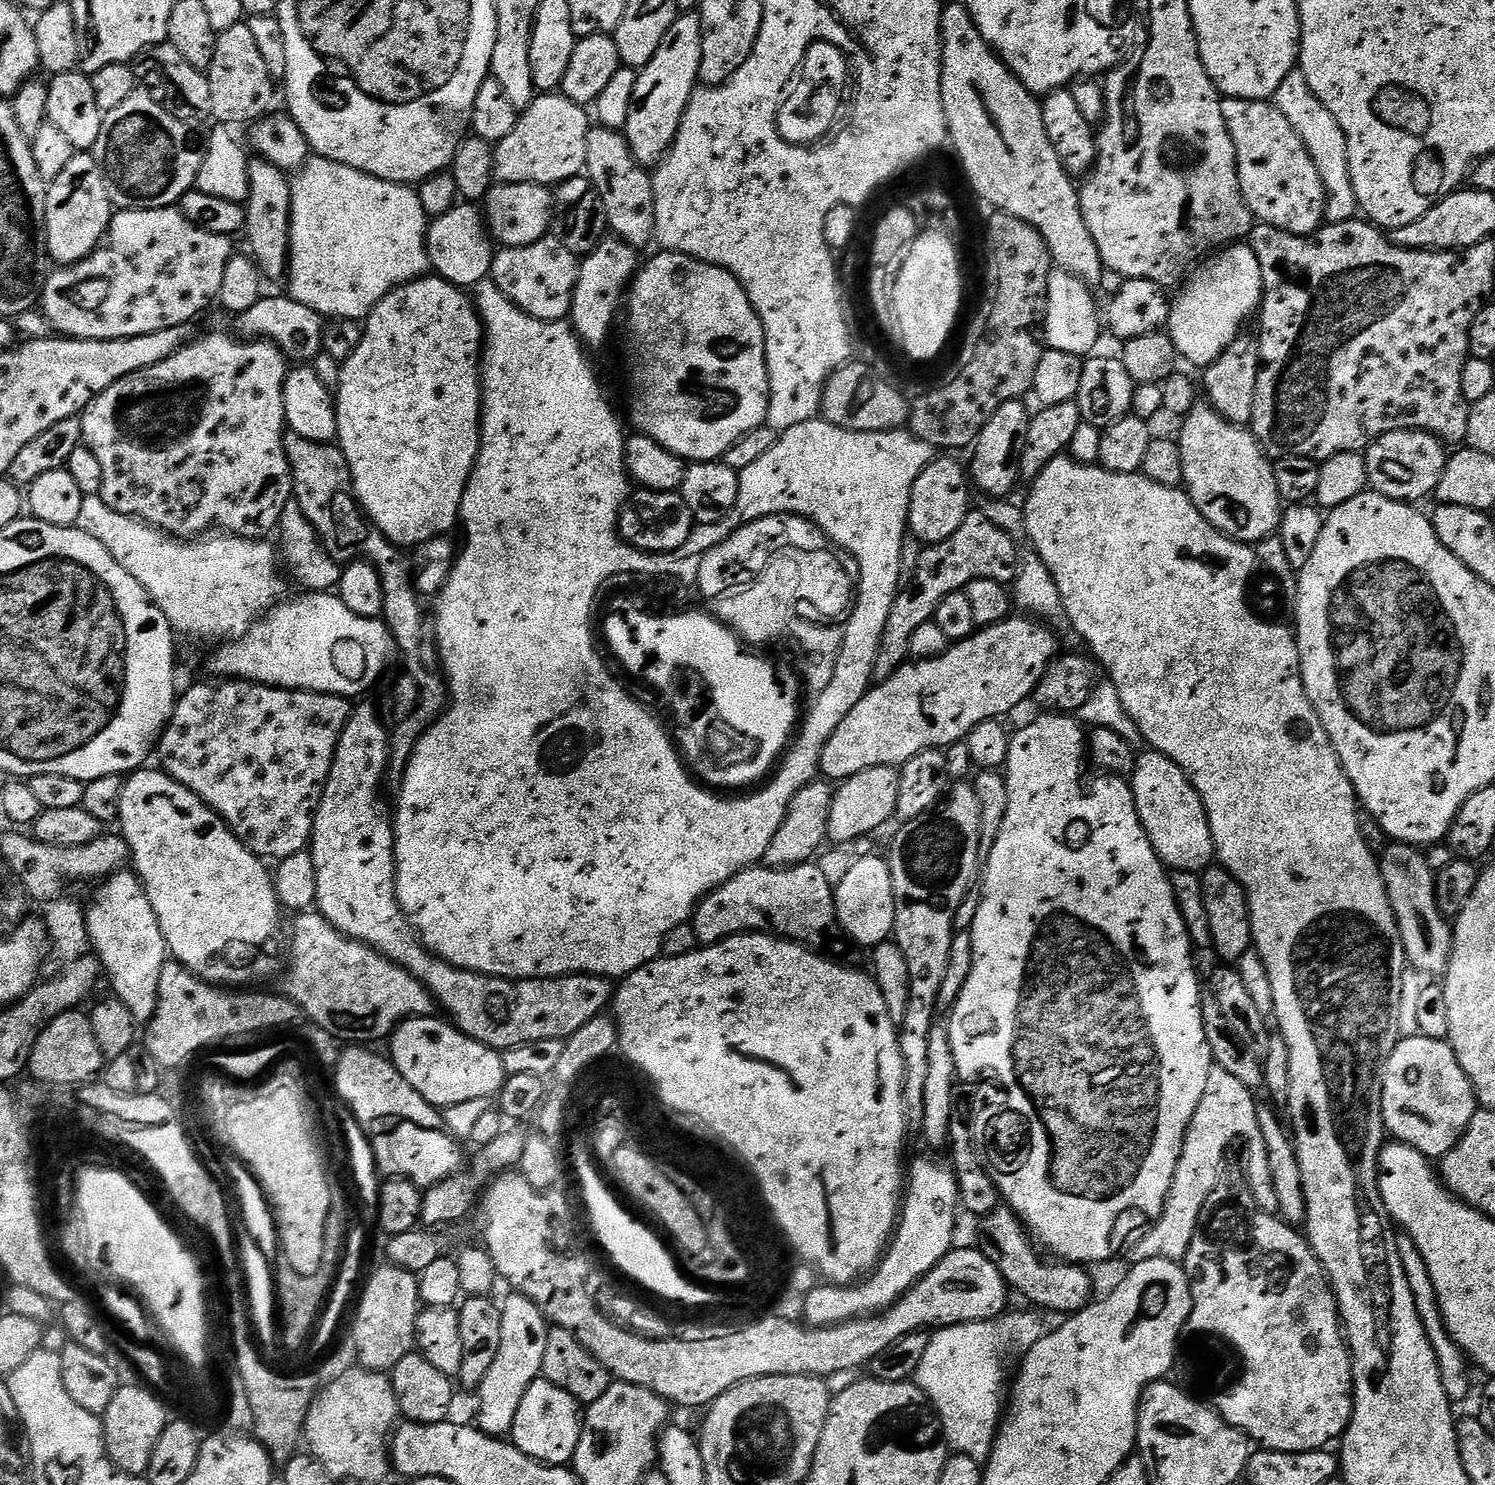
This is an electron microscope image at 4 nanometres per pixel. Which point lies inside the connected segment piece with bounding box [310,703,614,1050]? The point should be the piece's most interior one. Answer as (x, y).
(353, 839)

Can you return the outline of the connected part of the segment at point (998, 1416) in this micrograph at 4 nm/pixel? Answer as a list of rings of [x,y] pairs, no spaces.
[[[1028,1311],[1032,1312],[1016,1312],[1013,1316],[997,1316],[995,1320],[979,1320],[938,1328],[929,1335],[926,1355],[922,1357],[922,1366],[918,1366],[914,1380],[927,1396],[929,1404],[935,1408],[936,1415],[940,1417],[944,1442],[955,1455],[969,1456],[984,1462],[992,1453],[992,1443],[996,1441],[996,1433],[1002,1423],[1000,1387],[1004,1384],[1004,1359],[1012,1347],[1023,1349],[1029,1342],[1040,1340],[1046,1334],[1043,1320],[1045,1317],[1039,1311]]]

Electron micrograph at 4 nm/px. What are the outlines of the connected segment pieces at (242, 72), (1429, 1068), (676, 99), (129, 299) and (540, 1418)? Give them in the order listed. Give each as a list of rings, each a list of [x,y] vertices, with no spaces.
[[[247,22],[230,26],[230,30],[217,35],[214,62],[210,62],[206,75],[210,82],[213,121],[224,126],[248,126],[269,114],[274,81],[270,70],[266,70],[266,62],[258,50],[254,34],[250,34]]]
[[[1405,1036],[1384,1064],[1382,1110],[1384,1127],[1393,1141],[1409,1144],[1429,1158],[1443,1158],[1470,1126],[1478,1101],[1447,1040]]]
[[[688,10],[677,15],[670,30],[666,30],[666,38],[662,38],[662,46],[658,46],[646,67],[639,69],[636,78],[630,118],[626,118],[622,131],[640,164],[656,166],[668,155],[686,106],[698,87],[701,58],[702,22],[695,11]]]
[[[176,206],[170,208],[125,208],[113,215],[110,226],[108,227],[108,235],[101,240],[99,248],[92,251],[85,260],[80,260],[76,264],[65,264],[57,267],[55,269],[57,272],[49,271],[47,273],[38,301],[39,311],[44,311],[44,316],[48,319],[49,326],[56,331],[53,333],[74,340],[138,338],[138,334],[154,334],[154,330],[170,330],[174,326],[192,324],[195,321],[195,316],[199,312],[206,311],[220,295],[220,291],[222,290],[222,273],[226,270],[226,262],[230,262],[230,258],[234,254],[232,243],[233,241],[227,236],[210,234],[206,230],[202,230],[194,222],[187,220],[181,214],[179,207]]]
[[[541,1378],[529,1386],[526,1394],[522,1394],[518,1414],[514,1414],[510,1440],[532,1460],[553,1466],[568,1466],[578,1450],[583,1429],[580,1401],[566,1394],[566,1390],[554,1386],[554,1382]]]

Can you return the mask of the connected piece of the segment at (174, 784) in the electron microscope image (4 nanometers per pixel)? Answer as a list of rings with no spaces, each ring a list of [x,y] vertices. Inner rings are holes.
[[[137,770],[123,781],[120,790],[118,828],[130,846],[130,850],[132,851],[131,867],[134,869],[136,875],[139,876],[140,882],[144,886],[145,894],[150,898],[150,906],[154,906],[154,914],[158,918],[158,926],[162,930],[164,940],[168,943],[171,959],[189,968],[201,980],[209,981],[213,985],[236,986],[236,983],[240,983],[240,986],[248,986],[244,984],[251,982],[256,968],[260,972],[272,972],[276,968],[275,958],[268,956],[268,947],[271,946],[272,939],[280,932],[280,915],[282,915],[282,909],[280,907],[280,901],[276,899],[276,887],[272,881],[273,873],[270,871],[269,865],[261,857],[254,855],[228,829],[228,823],[215,810],[205,806],[202,798],[198,798],[198,794],[194,794],[189,788],[179,784],[177,780],[167,776],[163,770],[155,770],[156,772],[148,771]]]

